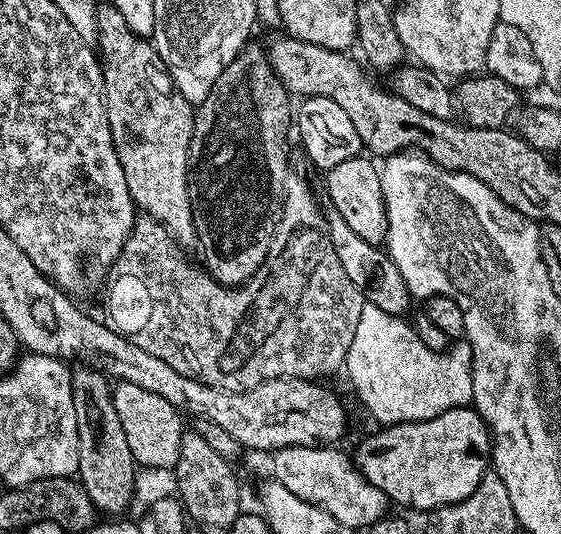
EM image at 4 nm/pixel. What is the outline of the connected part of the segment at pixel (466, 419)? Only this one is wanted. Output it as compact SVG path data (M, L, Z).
M458 406L449 412L441 412L441 416L433 416L429 420L421 420L420 422L402 422L396 426L384 426L376 429L376 434L371 434L359 446L359 451L353 454L353 461L359 467L359 471L363 473L369 484L373 484L377 488L381 488L381 492L385 492L385 496L392 503L395 502L399 506L408 506L411 510L423 510L422 512L430 512L439 506L448 506L454 502L465 500L465 496L469 496L473 492L473 488L477 488L477 484L481 484L481 480L489 473L489 463L491 462L491 431L488 430L483 417L477 413L471 406Z

